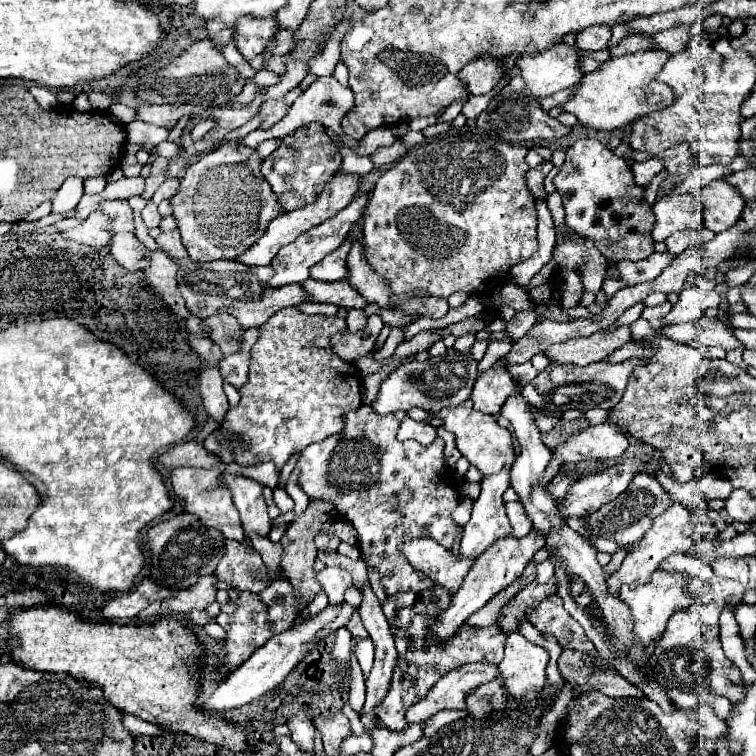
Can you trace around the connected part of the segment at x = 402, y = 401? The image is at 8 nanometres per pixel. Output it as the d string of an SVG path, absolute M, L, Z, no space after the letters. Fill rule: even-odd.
M447 350L447 354L419 362L413 360L409 364L399 366L387 380L381 382L377 402L371 404L373 410L381 416L393 414L397 410L409 410L413 406L419 406L427 412L439 412L445 406L457 406L463 400L469 398L469 392L473 390L473 380L477 380L477 360L471 356L471 350L459 352L459 350Z

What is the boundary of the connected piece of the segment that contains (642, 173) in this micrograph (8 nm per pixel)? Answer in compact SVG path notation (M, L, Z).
M633 162L631 164L631 172L635 176L635 182L639 186L649 186L653 176L659 174L663 170L661 162Z

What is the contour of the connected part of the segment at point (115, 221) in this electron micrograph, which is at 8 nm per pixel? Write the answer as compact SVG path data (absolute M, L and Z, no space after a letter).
M103 202L101 208L105 214L111 216L111 224L109 224L109 232L133 232L133 214L129 204L123 202Z

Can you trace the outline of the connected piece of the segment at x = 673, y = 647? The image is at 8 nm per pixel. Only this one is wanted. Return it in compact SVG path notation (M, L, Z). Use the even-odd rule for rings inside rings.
M699 578L689 582L689 592L697 598L687 612L677 614L677 622L669 622L665 636L659 640L653 656L649 658L655 680L665 688L677 688L679 692L713 692L729 700L745 698L745 682L737 666L729 662L719 642L719 616L727 606L739 606L745 588L739 582L701 582Z

